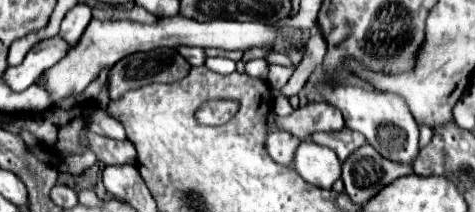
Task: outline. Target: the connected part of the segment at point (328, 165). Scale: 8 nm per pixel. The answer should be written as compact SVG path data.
M300 143L294 159L294 169L308 183L322 189L332 189L334 181L340 179L342 163L332 149L320 147L316 143Z

